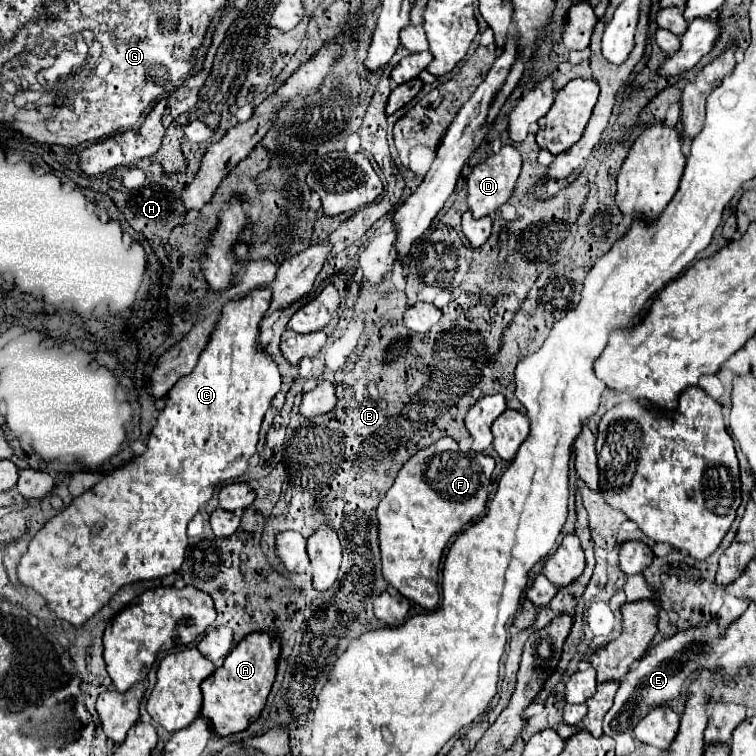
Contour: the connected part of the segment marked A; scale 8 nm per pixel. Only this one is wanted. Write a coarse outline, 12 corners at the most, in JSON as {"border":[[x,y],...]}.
{"border":[[250,633],[200,689],[216,737],[258,719],[280,641]]}

